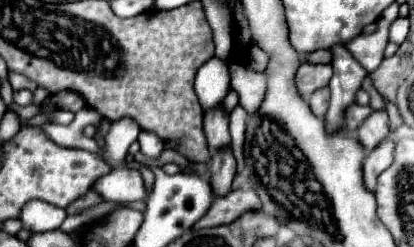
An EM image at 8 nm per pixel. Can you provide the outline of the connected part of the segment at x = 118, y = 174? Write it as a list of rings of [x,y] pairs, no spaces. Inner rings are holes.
[[[116,167],[108,175],[96,179],[92,191],[96,191],[104,201],[112,203],[132,203],[146,199],[140,171],[128,167]]]

